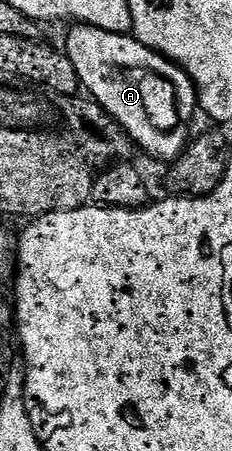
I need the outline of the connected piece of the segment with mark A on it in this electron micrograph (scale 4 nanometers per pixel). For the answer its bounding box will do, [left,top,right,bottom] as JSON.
[63,23,199,162]

